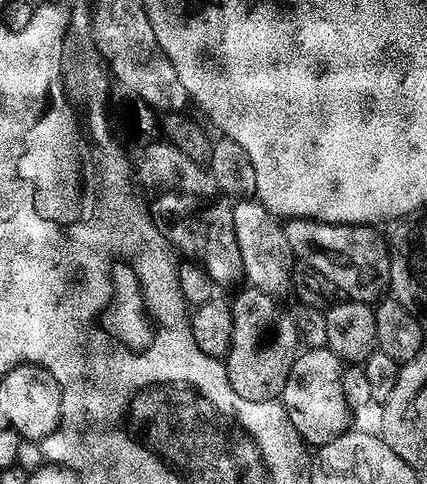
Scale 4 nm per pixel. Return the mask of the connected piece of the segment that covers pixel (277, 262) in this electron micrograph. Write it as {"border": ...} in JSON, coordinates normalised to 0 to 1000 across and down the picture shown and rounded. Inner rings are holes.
{"border":[[[567,409],[546,424],[550,483],[564,525],[567,562],[581,574],[578,585],[625,599],[653,599],[651,595],[674,591],[684,579],[689,527],[665,488],[663,461],[597,411]]]}

